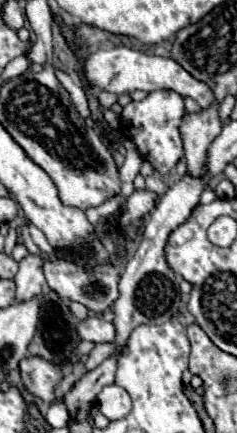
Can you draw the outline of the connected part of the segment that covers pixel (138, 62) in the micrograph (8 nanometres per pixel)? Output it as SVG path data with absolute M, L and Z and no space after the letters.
M125 46L119 48L111 48L111 50L97 50L93 54L89 54L83 62L83 72L87 76L87 80L107 92L115 92L115 94L127 94L133 90L145 90L145 92L155 92L155 90L173 90L181 96L189 96L193 98L201 108L209 108L215 102L213 90L193 78L187 70L183 70L173 58L165 58L165 56L153 56L153 54L145 54L145 52L137 52Z

